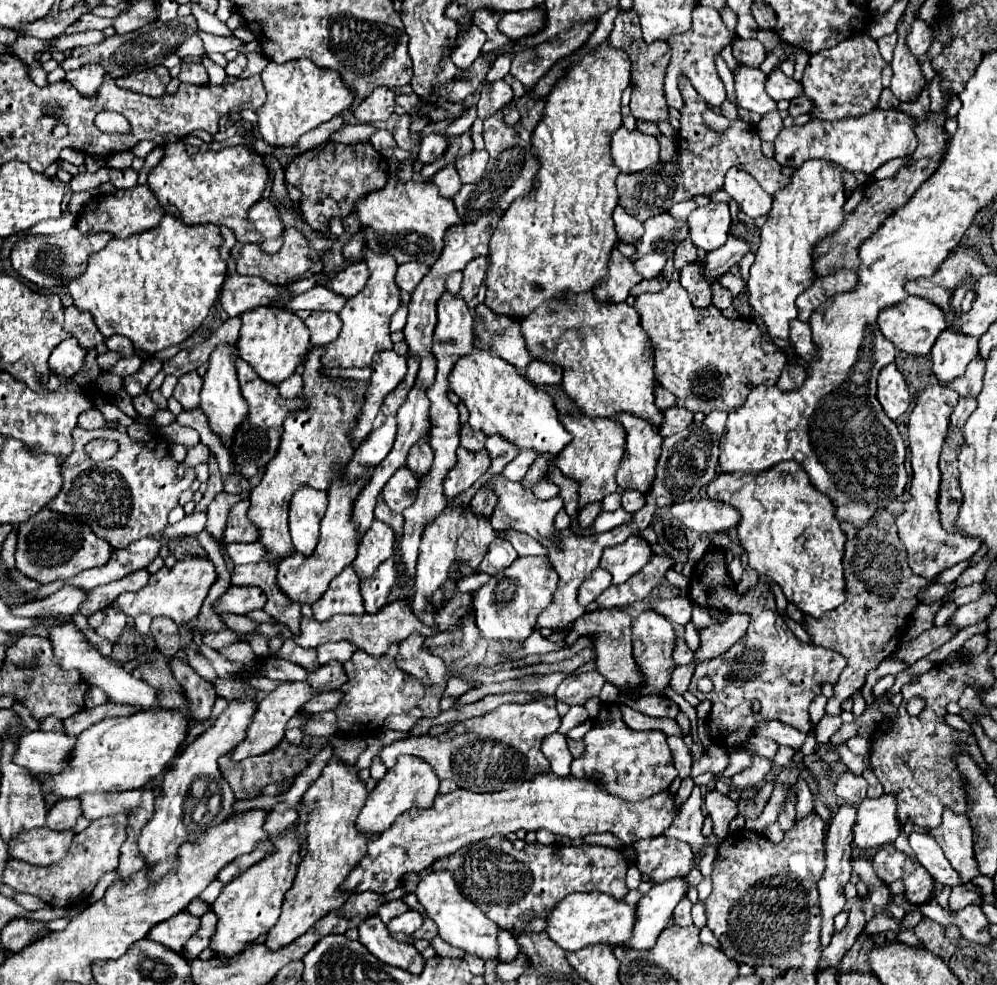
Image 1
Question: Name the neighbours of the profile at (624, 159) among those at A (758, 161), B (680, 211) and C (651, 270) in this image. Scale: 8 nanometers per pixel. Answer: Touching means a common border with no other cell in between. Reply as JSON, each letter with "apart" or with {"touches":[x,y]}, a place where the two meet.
{"A":{"touches":[639,171]},"B":"apart","C":"apart"}

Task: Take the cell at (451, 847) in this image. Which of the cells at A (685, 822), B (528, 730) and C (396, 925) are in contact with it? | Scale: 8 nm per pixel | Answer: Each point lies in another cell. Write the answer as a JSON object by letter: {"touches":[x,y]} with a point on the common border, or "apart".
{"A":{"touches":[670,824]},"B":{"touches":[503,789]},"C":"apart"}

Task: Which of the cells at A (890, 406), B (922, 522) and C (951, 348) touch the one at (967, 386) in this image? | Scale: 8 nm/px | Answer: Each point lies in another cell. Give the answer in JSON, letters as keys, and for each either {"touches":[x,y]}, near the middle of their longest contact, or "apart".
{"A":"apart","B":{"touches":[953,390]},"C":{"touches":[964,370]}}

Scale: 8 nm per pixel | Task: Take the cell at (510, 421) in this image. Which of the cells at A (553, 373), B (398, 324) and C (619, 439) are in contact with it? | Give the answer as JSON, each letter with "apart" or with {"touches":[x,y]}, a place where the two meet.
{"A":{"touches":[531,382]},"B":"apart","C":{"touches":[565,445]}}

